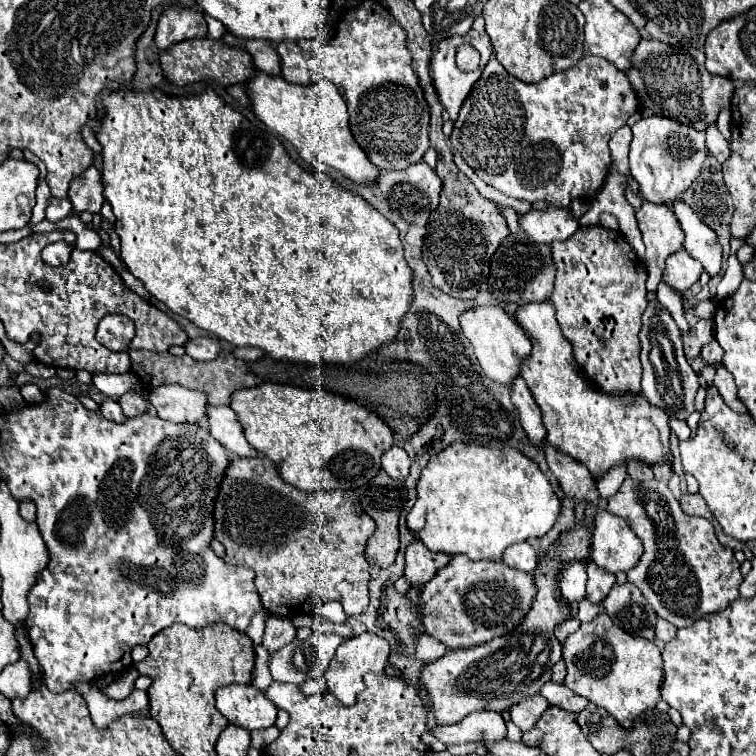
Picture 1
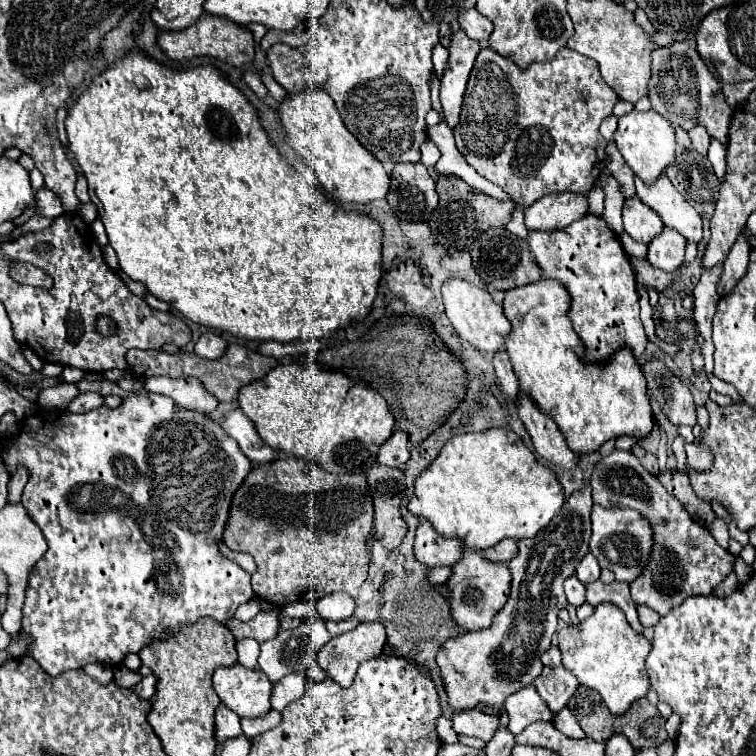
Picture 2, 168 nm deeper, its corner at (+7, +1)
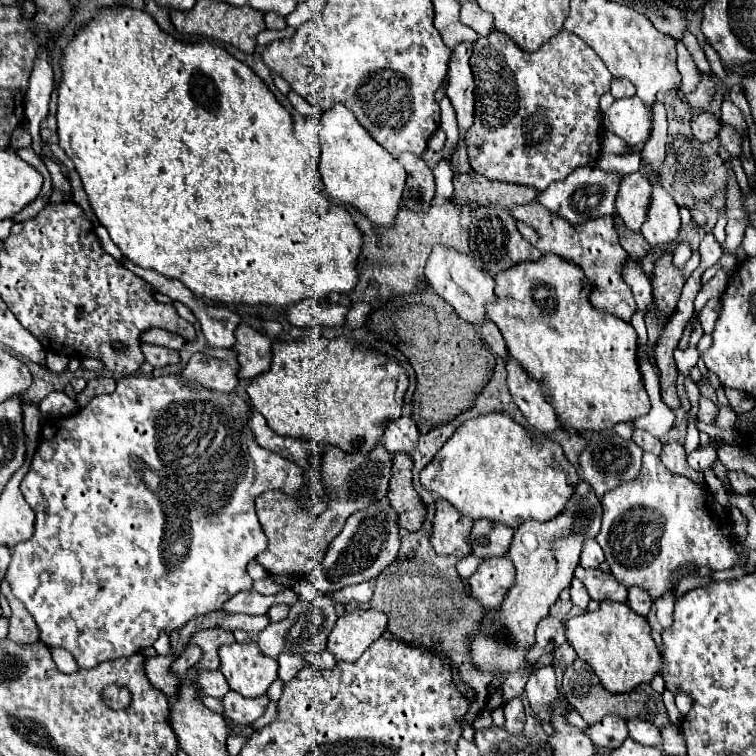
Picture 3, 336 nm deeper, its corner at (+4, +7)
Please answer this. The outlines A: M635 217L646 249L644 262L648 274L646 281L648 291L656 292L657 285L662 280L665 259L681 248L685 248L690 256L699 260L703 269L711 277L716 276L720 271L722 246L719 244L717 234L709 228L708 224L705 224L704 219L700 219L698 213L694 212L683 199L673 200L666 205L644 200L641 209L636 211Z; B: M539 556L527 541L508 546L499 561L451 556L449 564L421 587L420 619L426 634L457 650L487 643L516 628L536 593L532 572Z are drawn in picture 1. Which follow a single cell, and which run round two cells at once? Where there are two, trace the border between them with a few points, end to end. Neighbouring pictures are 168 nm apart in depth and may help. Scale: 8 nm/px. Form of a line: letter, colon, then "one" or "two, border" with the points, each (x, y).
A: two, border (667, 205), (680, 226), (683, 236), (681, 241), (683, 247)
B: two, border (501, 559), (511, 567), (531, 573)

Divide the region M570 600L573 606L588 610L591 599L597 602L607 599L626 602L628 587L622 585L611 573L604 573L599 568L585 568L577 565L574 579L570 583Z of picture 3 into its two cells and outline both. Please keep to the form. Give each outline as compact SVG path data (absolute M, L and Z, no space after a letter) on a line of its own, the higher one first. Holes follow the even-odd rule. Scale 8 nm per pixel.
M580 564L575 568L574 578L585 585L591 599L597 602L607 599L615 602L626 602L628 587L617 581L610 572L604 573L599 568L585 568Z
M574 578L570 583L570 600L573 602L573 606L580 607L581 609L588 610L588 604L591 600L591 596L587 592L585 585Z

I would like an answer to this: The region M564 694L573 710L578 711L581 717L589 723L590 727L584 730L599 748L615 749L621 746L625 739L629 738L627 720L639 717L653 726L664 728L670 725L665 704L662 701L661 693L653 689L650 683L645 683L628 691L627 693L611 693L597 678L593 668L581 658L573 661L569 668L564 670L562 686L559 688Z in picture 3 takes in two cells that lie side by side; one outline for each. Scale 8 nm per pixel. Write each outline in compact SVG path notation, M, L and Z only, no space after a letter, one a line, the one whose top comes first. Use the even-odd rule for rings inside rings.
M581 658L573 661L573 664L564 670L562 686L559 689L571 704L573 710L578 711L590 726L599 723L606 715L618 715L618 717L626 720L639 717L639 719L653 723L653 726L659 728L670 725L662 695L655 691L650 683L639 685L636 689L627 693L611 693L605 689L605 686L597 678L593 668L588 663L583 662Z
M606 715L599 723L595 723L584 730L599 748L615 749L621 746L625 739L629 738L627 720L618 715Z

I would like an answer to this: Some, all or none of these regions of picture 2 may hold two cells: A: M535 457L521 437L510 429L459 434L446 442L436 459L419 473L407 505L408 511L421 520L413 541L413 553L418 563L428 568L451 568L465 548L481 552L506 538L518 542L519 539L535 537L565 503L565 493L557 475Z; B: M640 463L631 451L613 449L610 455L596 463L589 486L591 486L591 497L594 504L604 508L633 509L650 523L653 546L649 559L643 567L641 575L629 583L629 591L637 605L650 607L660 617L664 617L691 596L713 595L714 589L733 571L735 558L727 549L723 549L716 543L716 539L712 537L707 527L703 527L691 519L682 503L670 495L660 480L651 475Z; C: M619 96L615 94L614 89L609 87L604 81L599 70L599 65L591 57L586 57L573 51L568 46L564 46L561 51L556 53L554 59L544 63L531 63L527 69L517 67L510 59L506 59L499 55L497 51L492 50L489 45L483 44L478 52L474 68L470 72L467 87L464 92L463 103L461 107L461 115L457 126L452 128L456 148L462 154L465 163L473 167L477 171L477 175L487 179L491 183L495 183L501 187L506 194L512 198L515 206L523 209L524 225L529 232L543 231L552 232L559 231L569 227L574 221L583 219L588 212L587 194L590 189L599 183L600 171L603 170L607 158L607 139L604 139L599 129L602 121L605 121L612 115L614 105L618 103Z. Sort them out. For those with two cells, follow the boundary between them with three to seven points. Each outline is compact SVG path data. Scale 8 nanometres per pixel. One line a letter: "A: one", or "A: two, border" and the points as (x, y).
A: two, border (421, 521), (425, 519), (440, 535), (457, 539), (464, 548)
B: one
C: two, border (586, 196), (574, 192), (549, 193), (536, 199), (523, 210)

